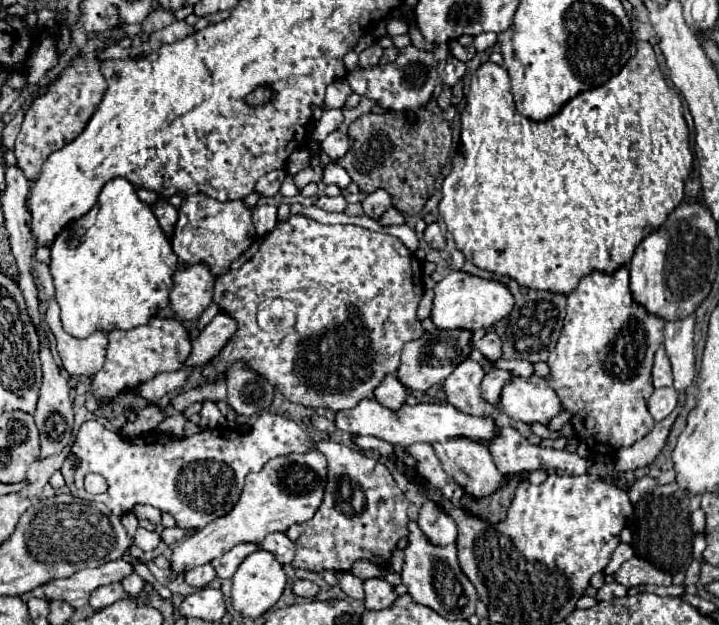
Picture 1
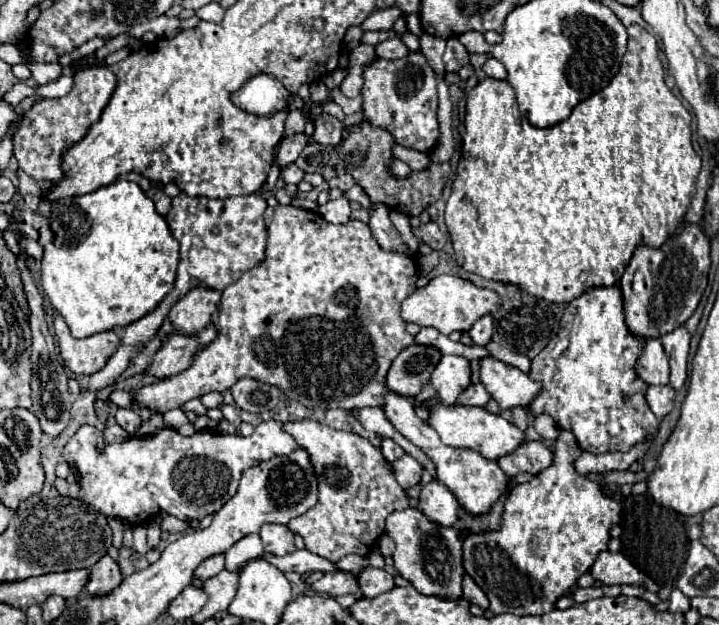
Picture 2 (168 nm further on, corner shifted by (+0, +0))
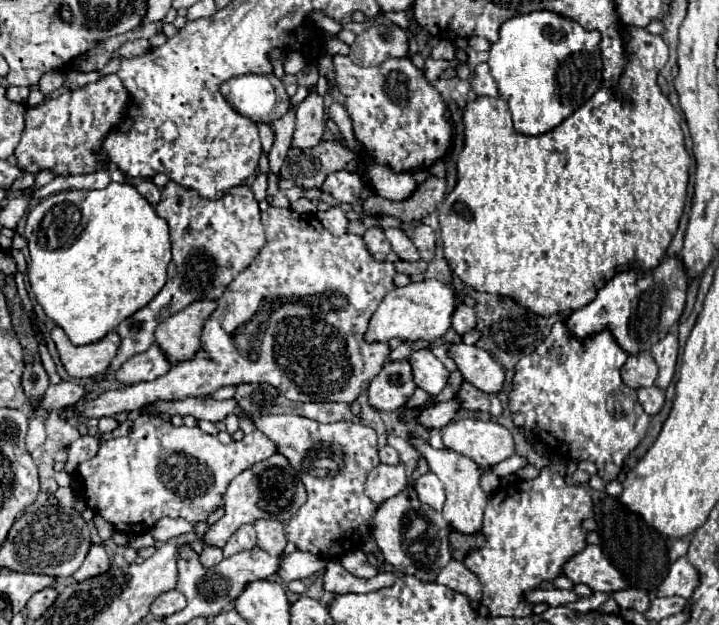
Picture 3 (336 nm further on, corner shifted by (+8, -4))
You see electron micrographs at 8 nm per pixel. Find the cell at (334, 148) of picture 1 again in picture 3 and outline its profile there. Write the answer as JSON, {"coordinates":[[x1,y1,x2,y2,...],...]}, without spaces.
{"coordinates":[[310,91,308,97,296,109,296,131,292,147,308,149,318,145,324,129,324,97,316,91]]}

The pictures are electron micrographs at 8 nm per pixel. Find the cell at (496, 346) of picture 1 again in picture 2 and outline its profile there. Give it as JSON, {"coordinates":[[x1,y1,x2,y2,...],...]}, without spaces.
{"coordinates":[[482,317,468,333,476,345,488,345,492,341,492,317]]}

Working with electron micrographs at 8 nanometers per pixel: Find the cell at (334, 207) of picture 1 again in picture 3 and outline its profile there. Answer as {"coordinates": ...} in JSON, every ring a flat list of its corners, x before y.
{"coordinates":[[330,207,328,211,320,211,316,217,336,237,344,235,348,231,348,217,340,207]]}

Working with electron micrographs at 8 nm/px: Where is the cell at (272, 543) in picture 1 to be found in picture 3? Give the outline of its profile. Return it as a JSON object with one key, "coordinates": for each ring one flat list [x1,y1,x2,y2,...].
{"coordinates":[[258,519,254,523,256,535,258,535,258,547,268,551,270,555,282,555,286,547,286,537,284,537,284,527,278,521,266,521]]}

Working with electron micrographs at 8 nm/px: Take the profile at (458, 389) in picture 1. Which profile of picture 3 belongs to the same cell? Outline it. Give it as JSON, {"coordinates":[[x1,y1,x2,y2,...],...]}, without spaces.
{"coordinates":[[430,349,412,351,408,363,412,365,412,377,418,387,428,391,432,397,436,397,444,389,450,373]]}

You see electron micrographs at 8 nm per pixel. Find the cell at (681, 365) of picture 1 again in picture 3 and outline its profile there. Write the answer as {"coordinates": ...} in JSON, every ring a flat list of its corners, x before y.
{"coordinates":[[668,333,662,341,658,341,656,345,652,345,650,355,654,357,654,361,658,363,658,377,656,377,656,385,660,389,666,389,668,383,674,377,674,369,676,369,676,359,678,359,678,335,676,333]]}

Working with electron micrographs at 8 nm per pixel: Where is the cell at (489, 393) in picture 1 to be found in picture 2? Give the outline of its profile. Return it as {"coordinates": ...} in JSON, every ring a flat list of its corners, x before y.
{"coordinates":[[476,383,476,385,470,385,466,391,460,393,458,397,458,405,476,405,476,407,486,407,486,403,490,401,490,393,486,391,486,387,482,383]]}

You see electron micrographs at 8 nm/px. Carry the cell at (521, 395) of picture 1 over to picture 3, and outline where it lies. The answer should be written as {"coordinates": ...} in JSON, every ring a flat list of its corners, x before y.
{"coordinates":[[452,343,448,349,448,357,454,359,462,377,484,393,498,393,504,383,504,369,476,345]]}

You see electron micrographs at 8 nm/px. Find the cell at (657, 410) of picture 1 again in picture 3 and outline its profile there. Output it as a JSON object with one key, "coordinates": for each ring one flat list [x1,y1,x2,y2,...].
{"coordinates":[[656,385,648,389,638,389,638,401,642,403,648,415,656,415,664,405,664,391,658,389]]}

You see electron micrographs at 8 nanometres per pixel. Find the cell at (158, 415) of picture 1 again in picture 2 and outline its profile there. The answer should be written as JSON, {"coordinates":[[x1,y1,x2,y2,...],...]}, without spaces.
{"coordinates":[[118,409,116,421,118,421,118,425,120,425,128,435,136,435,138,427,142,425,142,417,140,417,140,413,134,411,134,409]]}

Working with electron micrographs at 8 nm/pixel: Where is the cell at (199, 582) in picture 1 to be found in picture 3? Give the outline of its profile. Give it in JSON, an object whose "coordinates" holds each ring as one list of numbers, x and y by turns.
{"coordinates":[[206,545,206,547,202,549,202,553,200,553,200,561,202,561,202,565,206,565,206,567,214,567,214,565,218,565,222,559,224,559,224,557,222,557,222,549,220,549,220,547,214,547,214,545]]}

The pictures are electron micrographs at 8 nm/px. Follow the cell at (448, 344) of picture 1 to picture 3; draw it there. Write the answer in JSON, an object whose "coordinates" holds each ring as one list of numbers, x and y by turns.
{"coordinates":[[408,361,386,363,368,383,368,403,376,411,394,411,406,405,416,385]]}

